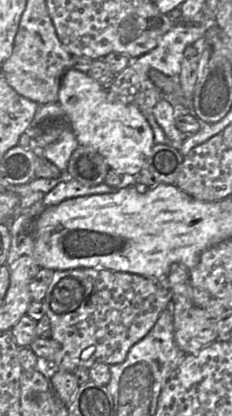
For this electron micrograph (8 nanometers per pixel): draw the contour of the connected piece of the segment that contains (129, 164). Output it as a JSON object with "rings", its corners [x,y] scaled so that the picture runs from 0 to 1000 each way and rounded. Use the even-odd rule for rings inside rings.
{"rings":[[[297,163],[267,185],[250,248],[341,349],[409,358],[444,375],[470,404],[517,421],[582,423],[603,413],[668,339],[621,272],[578,248],[500,238],[375,175],[315,163]]]}

